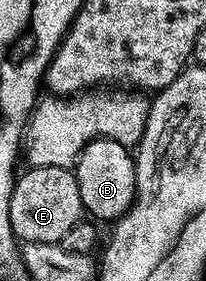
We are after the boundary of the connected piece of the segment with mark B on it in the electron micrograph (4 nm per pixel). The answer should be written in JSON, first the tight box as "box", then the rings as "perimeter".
{"box":[74,137,136,222],"perimeter":[[[104,137],[89,141],[75,161],[74,172],[85,214],[97,222],[119,221],[136,201],[136,163],[129,146]]]}

